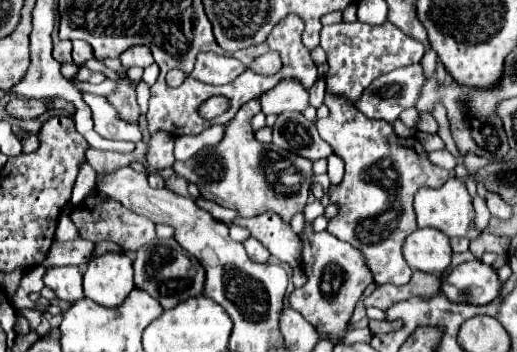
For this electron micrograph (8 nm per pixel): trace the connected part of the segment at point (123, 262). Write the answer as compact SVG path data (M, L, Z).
M105 253L89 261L83 275L85 297L103 307L117 307L133 289L133 261L125 253Z

